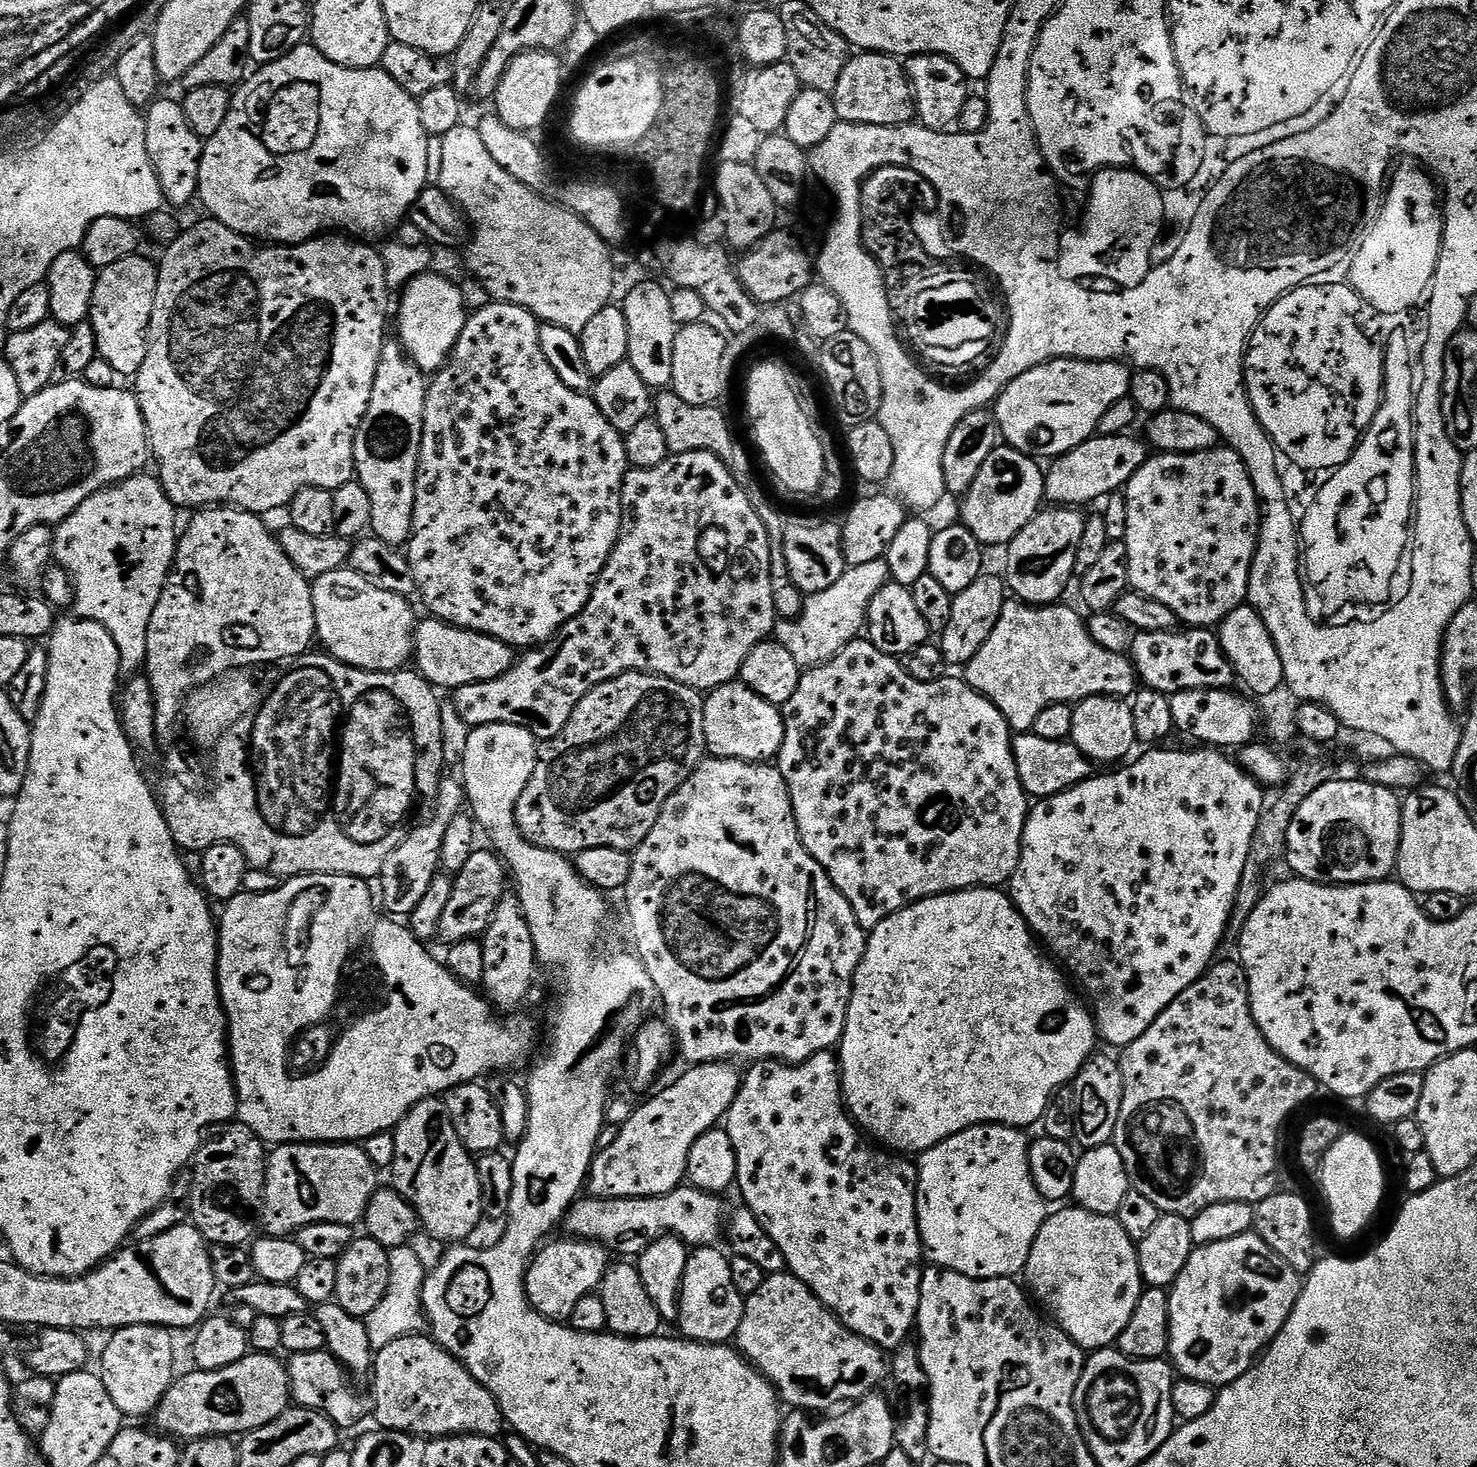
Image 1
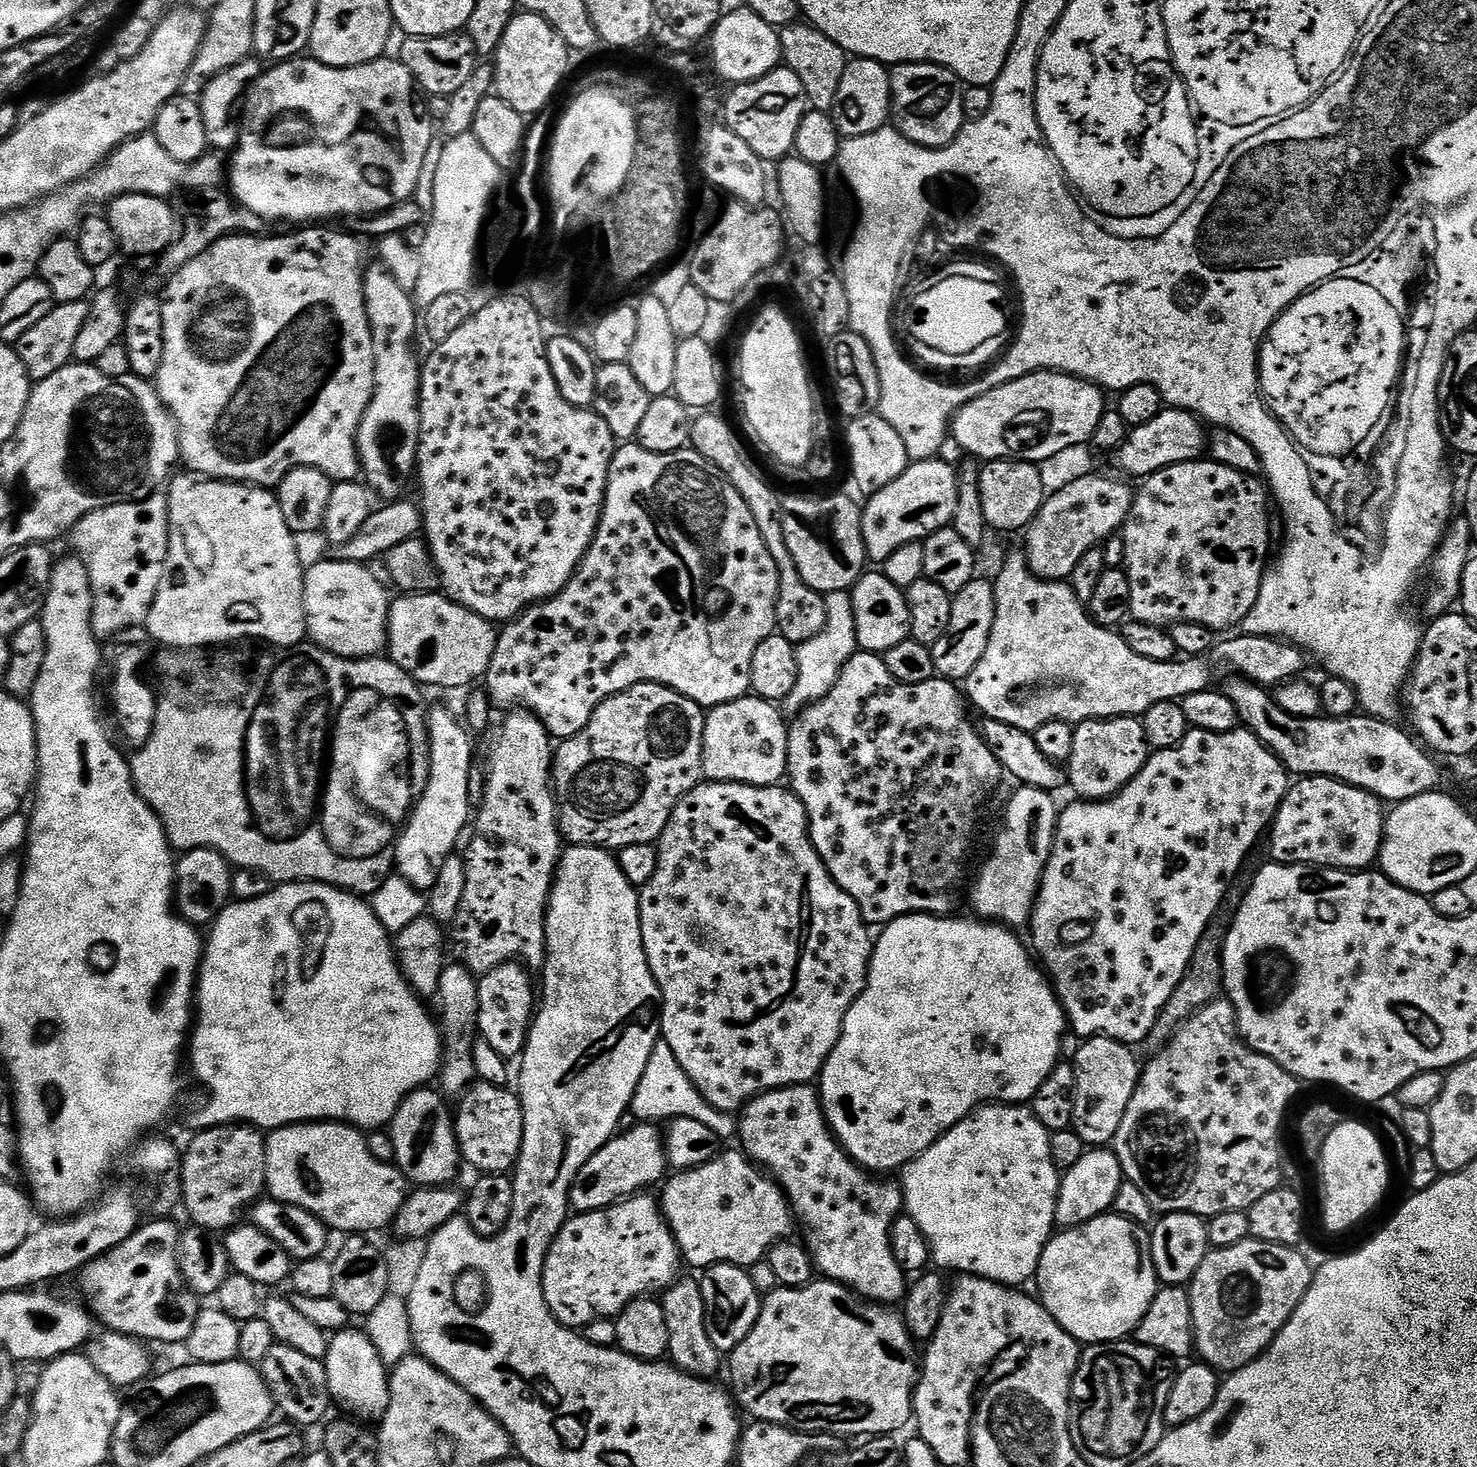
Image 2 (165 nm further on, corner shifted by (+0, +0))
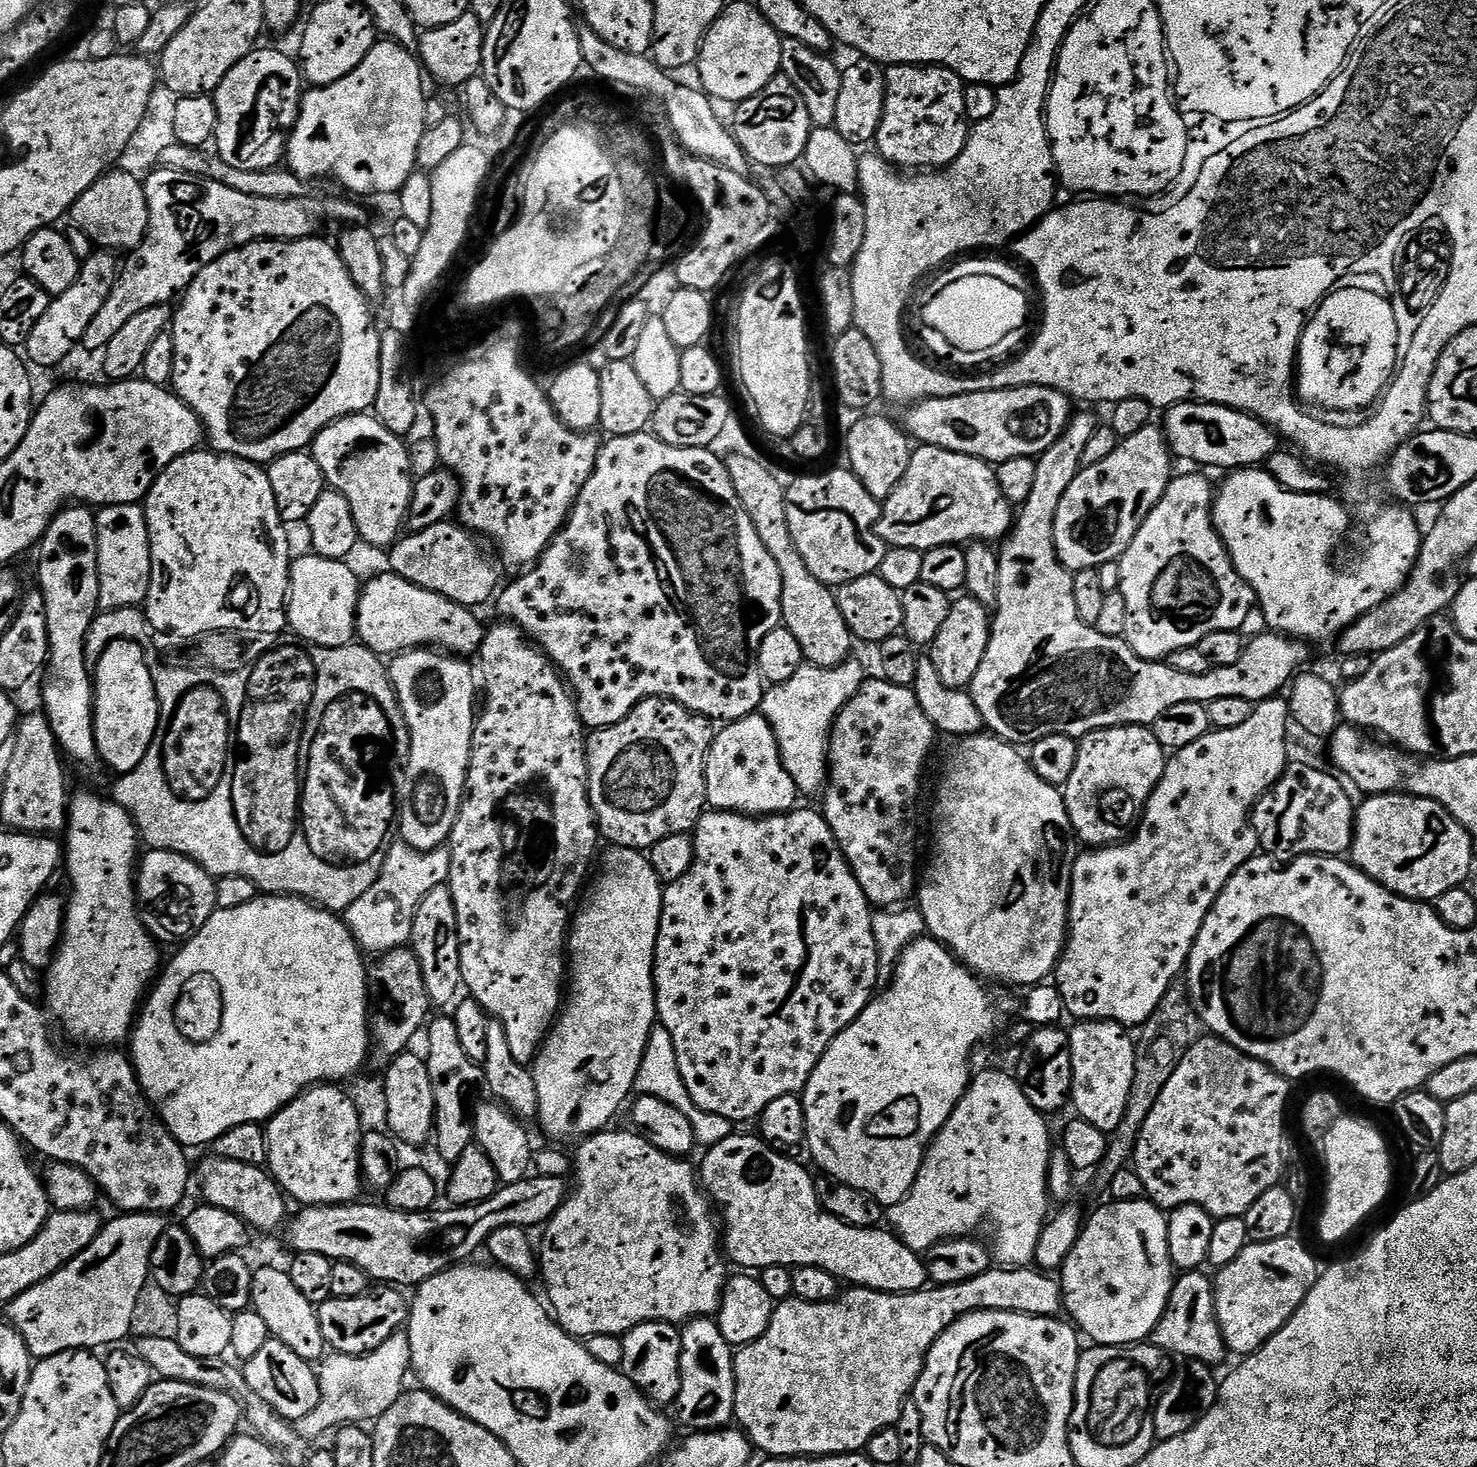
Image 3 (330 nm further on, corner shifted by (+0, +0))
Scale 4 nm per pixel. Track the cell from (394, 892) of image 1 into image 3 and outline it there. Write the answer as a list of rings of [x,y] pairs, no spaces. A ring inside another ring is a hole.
[[[412,648],[399,653],[390,660],[392,688],[400,699],[400,709],[408,727],[410,743],[407,745],[408,768],[420,776],[408,801],[398,808],[398,836],[418,852],[430,852],[443,848],[449,843],[464,794],[468,787],[468,763],[472,757],[472,735],[478,719],[478,700],[476,704],[476,680],[467,659],[443,650],[431,648]]]

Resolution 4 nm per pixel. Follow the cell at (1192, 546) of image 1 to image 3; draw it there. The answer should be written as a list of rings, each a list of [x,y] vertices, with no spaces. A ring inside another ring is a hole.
[[[1188,472],[1185,476],[1180,476],[1180,474],[1173,475],[1172,481],[1166,486],[1166,494],[1162,494],[1158,506],[1154,506],[1154,510],[1150,510],[1146,522],[1142,522],[1138,534],[1134,534],[1134,542],[1130,542],[1130,546],[1119,559],[1121,566],[1119,592],[1122,594],[1122,598],[1126,598],[1126,610],[1128,611],[1126,639],[1134,650],[1134,654],[1138,654],[1144,660],[1160,662],[1165,658],[1172,657],[1175,652],[1181,652],[1183,648],[1197,647],[1202,642],[1202,638],[1206,638],[1210,634],[1221,632],[1222,630],[1235,632],[1240,629],[1242,622],[1246,622],[1246,614],[1250,614],[1257,607],[1258,601],[1255,594],[1252,593],[1251,586],[1240,577],[1238,570],[1232,565],[1232,558],[1229,556],[1223,540],[1220,539],[1220,535],[1216,533],[1216,524],[1212,520],[1213,503],[1214,484],[1212,488],[1211,482],[1206,477],[1199,476],[1196,472]]]

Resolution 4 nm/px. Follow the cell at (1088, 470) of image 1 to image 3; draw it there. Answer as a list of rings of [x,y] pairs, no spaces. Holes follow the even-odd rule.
[[[1181,402],[1163,413],[1164,437],[1173,457],[1209,464],[1212,468],[1239,470],[1267,465],[1270,454],[1282,444],[1281,437],[1266,422],[1249,412],[1227,408],[1221,404]]]

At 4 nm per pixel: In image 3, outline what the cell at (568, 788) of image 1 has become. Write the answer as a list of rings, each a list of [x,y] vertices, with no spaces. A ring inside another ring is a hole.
[[[652,696],[648,700],[638,702],[622,722],[618,722],[609,728],[597,728],[587,737],[588,742],[588,797],[592,803],[592,809],[596,815],[596,823],[599,827],[601,837],[609,845],[617,848],[638,848],[647,850],[652,848],[662,838],[670,834],[691,833],[695,829],[696,823],[704,815],[709,807],[708,790],[706,784],[706,762],[708,761],[708,751],[712,745],[714,735],[713,721],[706,716],[699,716],[697,712],[692,712],[689,708],[682,707],[677,700],[666,700],[659,696]]]

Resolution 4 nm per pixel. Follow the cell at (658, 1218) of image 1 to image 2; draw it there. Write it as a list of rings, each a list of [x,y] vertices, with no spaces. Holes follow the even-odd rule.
[[[721,1151],[710,1162],[697,1168],[677,1171],[676,1176],[669,1175],[663,1181],[664,1193],[659,1193],[660,1210],[664,1221],[674,1234],[676,1245],[680,1247],[683,1263],[697,1270],[712,1268],[716,1264],[737,1264],[742,1269],[749,1269],[758,1261],[765,1259],[773,1244],[787,1240],[793,1235],[794,1217],[787,1195],[780,1185],[765,1174],[743,1151]]]

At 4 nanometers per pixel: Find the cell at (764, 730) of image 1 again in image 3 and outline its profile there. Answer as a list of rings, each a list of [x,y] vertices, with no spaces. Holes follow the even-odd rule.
[[[763,714],[744,716],[725,723],[721,728],[724,729],[713,735],[706,762],[709,805],[722,812],[738,812],[745,816],[781,816],[783,812],[793,811],[798,804],[798,789],[792,775],[784,769],[776,735],[766,717]]]

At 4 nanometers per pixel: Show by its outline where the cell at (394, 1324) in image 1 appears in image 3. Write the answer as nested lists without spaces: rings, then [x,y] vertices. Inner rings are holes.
[[[406,1332],[392,1335],[376,1351],[365,1356],[348,1356],[329,1353],[319,1363],[318,1406],[295,1423],[295,1429],[306,1442],[336,1429],[380,1420],[403,1395],[406,1376],[412,1367],[412,1339]],[[369,1420],[369,1422],[368,1422]]]

